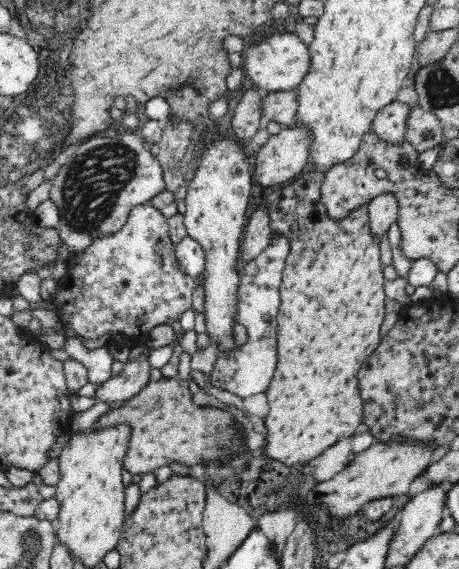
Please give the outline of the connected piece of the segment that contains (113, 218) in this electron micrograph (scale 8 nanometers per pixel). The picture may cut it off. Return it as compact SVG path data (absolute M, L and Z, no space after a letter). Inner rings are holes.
M123 128L82 141L53 177L49 191L59 213L56 228L69 253L82 253L101 235L118 233L130 210L162 193L164 185L164 170L140 132Z

